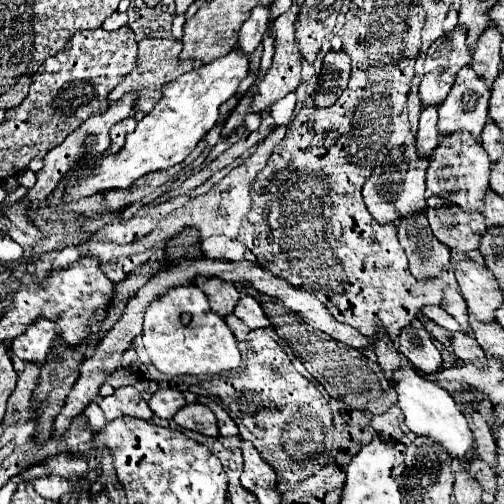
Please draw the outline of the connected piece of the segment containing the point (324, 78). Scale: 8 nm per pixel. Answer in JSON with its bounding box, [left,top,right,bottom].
[313,50,349,108]

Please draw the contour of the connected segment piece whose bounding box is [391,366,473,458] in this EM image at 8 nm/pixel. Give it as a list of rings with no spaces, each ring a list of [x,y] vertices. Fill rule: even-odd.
[[[401,366],[393,372],[393,388],[399,396],[399,408],[405,414],[407,428],[417,436],[429,436],[443,444],[453,458],[463,458],[467,450],[473,446],[473,432],[467,426],[465,416],[461,414],[453,396],[435,382],[425,380],[415,368]]]

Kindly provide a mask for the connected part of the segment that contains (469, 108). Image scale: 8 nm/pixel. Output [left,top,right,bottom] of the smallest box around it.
[439,66,489,136]

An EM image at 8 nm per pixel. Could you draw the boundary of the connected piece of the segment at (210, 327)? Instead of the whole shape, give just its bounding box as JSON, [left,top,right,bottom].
[143,286,241,374]

